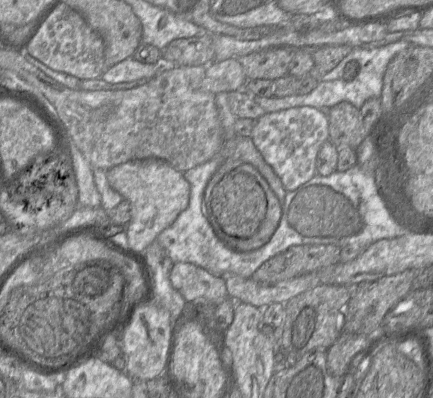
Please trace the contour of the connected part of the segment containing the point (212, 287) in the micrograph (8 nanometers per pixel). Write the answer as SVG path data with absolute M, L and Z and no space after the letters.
M173 263L170 282L190 304L211 302L218 305L229 298L225 281L221 276L191 263Z

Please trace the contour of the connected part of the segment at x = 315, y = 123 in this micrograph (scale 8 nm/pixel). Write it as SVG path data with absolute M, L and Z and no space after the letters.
M309 106L266 112L255 120L251 139L264 160L280 178L285 190L293 191L317 174L318 152L329 140L328 116L323 110Z

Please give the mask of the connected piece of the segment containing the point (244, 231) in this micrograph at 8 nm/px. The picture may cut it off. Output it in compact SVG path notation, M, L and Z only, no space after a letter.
M226 159L204 190L208 221L217 237L235 251L255 250L265 245L276 231L282 207L259 171L240 159Z

